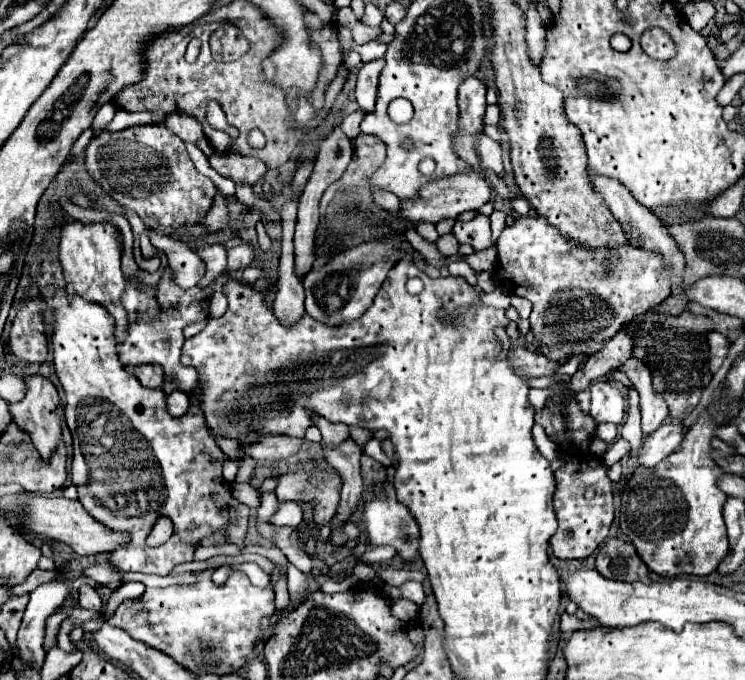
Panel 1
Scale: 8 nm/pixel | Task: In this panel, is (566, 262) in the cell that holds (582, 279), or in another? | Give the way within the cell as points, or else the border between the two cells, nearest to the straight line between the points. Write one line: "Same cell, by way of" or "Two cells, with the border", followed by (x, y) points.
Same cell, by way of (572, 272)

